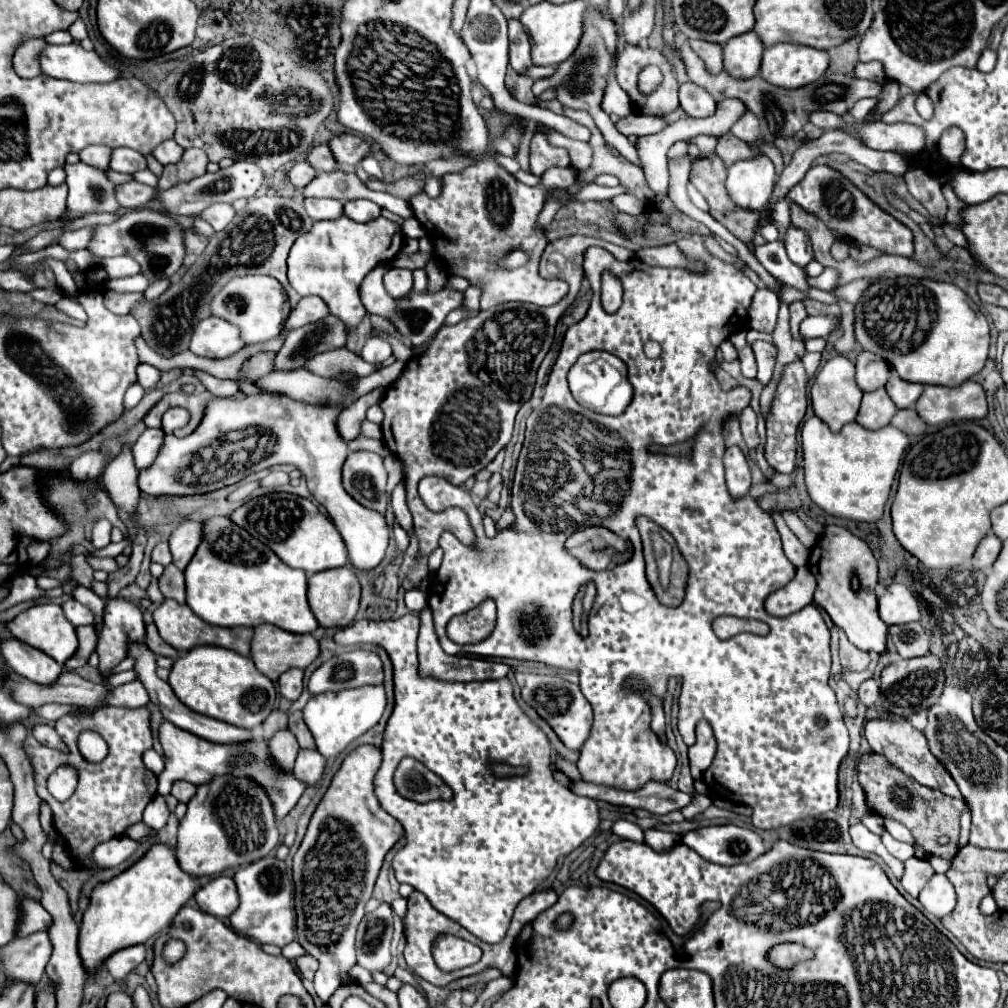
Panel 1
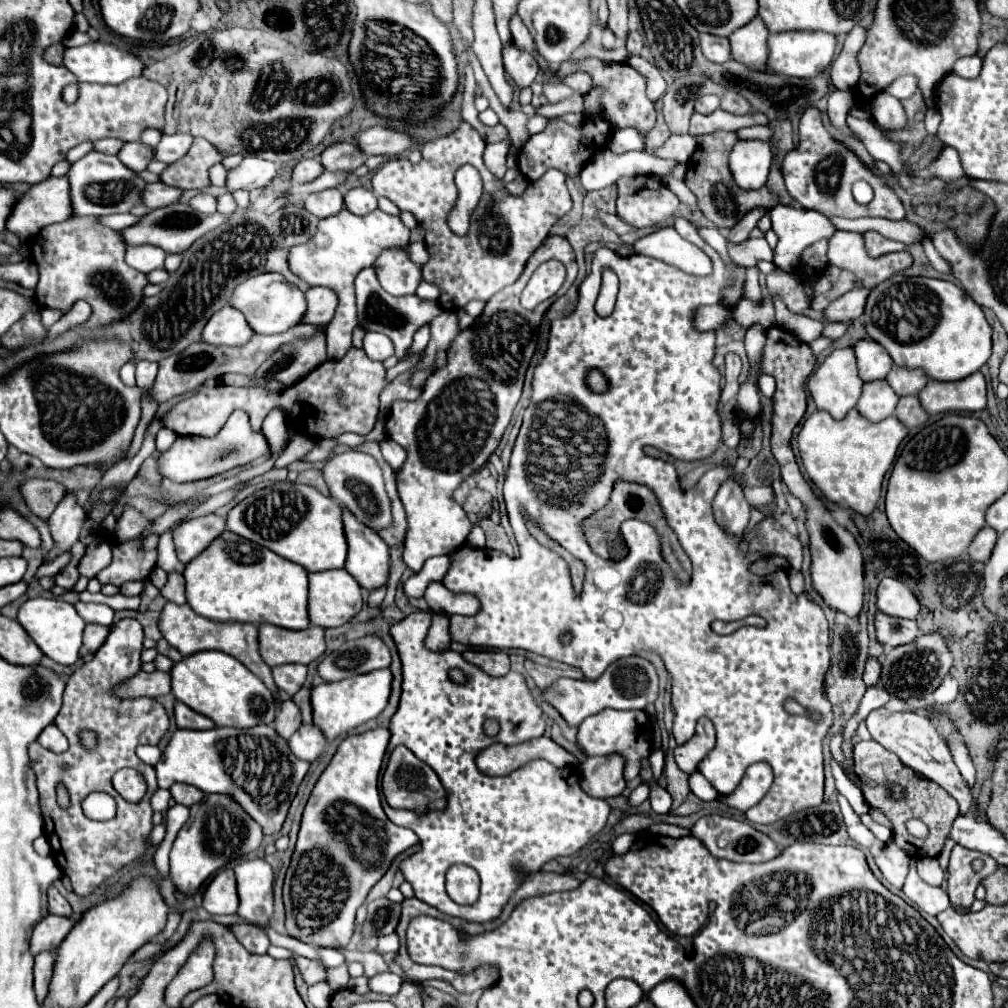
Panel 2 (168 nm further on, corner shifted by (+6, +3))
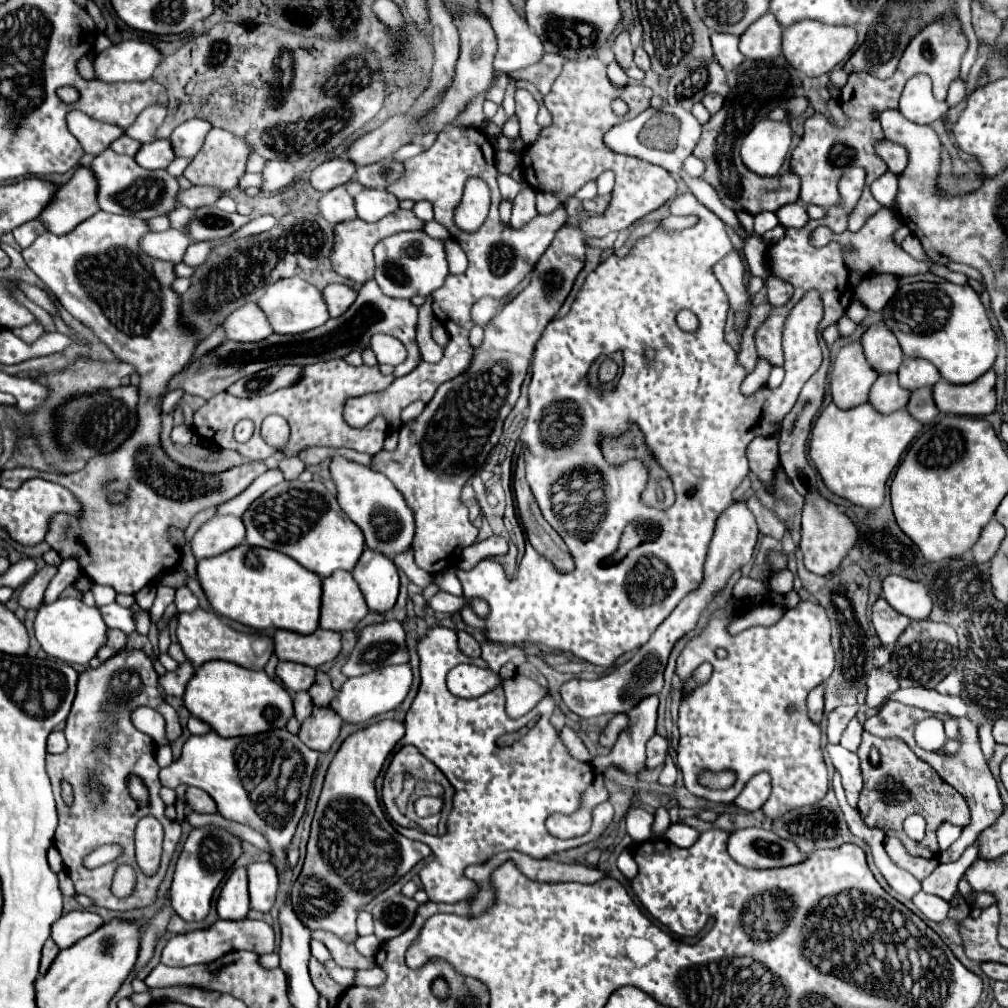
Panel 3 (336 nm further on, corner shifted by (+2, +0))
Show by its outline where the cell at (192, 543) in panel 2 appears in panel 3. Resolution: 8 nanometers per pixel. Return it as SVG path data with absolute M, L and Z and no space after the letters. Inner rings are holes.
M216 515L206 521L190 541L192 553L196 559L214 557L228 551L244 541L244 525L240 517L234 515Z

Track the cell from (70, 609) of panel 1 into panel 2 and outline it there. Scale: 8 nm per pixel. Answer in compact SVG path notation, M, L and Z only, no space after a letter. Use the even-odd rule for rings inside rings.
M78 602L76 604L80 616L86 620L86 622L94 622L94 624L112 624L114 620L114 612L110 606L106 604L84 604L84 602Z

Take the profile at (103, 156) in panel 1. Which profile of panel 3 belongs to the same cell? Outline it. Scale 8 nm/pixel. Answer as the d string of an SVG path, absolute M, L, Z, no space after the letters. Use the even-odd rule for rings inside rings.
M122 135L122 137L118 137L116 141L110 143L110 149L116 151L116 153L122 153L122 155L130 155L130 157L134 157L136 151L138 151L138 141L136 141L136 139L130 139L128 135Z

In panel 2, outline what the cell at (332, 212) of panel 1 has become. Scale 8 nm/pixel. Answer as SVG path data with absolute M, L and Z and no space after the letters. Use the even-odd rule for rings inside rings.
M328 188L316 194L310 194L304 202L306 210L318 218L328 218L338 214L344 208L344 196L338 188Z

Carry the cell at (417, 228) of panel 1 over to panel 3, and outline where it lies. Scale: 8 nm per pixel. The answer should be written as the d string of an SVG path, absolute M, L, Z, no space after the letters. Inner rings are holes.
M418 201L414 205L414 215L418 215L418 219L422 219L422 221L432 221L434 219L432 205L428 201Z

